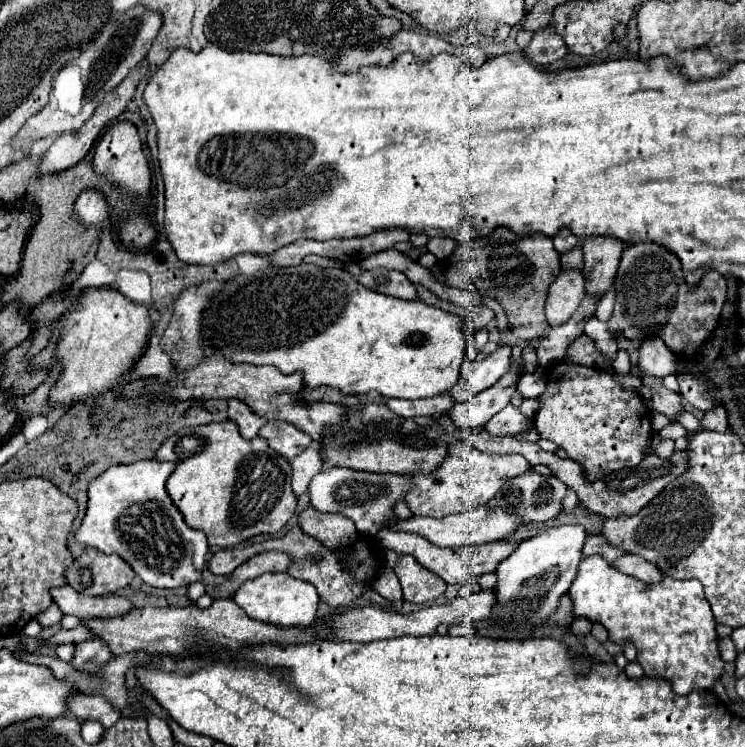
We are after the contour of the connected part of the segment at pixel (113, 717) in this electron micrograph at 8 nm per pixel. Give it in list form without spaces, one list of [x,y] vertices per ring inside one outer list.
[[[76,697],[70,701],[70,713],[80,721],[98,721],[104,729],[110,729],[120,719],[118,711],[102,697]]]

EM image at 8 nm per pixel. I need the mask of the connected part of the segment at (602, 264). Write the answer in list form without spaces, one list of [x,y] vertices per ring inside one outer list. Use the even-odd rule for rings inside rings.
[[[596,235],[584,239],[582,251],[584,251],[586,293],[604,295],[610,289],[624,247],[626,245],[620,239],[608,235]]]

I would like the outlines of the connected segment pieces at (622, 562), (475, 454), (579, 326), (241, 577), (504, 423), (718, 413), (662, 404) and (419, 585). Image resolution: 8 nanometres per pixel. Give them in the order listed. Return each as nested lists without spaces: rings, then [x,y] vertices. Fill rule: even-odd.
[[[624,555],[622,559],[618,559],[614,563],[614,567],[622,573],[628,573],[628,575],[644,581],[644,583],[660,583],[664,577],[656,565],[648,563],[646,559],[638,557],[638,555]]]
[[[454,441],[442,467],[438,467],[430,475],[412,477],[412,487],[404,493],[404,503],[408,505],[412,515],[422,517],[440,519],[452,513],[464,513],[476,509],[478,505],[486,505],[506,479],[512,479],[528,469],[530,465],[522,455],[484,455],[482,451],[476,451],[476,447],[472,447],[470,443]]]
[[[586,295],[582,299],[580,307],[576,309],[576,313],[572,315],[572,319],[568,319],[564,325],[552,327],[548,331],[548,335],[538,341],[536,355],[538,355],[540,367],[546,367],[548,363],[558,363],[560,359],[564,359],[568,345],[584,333],[584,325],[588,321],[588,315],[594,315],[596,307],[598,307],[596,299],[588,299],[588,295]]]
[[[260,553],[254,555],[252,559],[248,559],[246,563],[242,563],[230,575],[228,581],[220,583],[214,587],[214,593],[218,597],[226,597],[232,599],[236,589],[250,579],[256,579],[264,573],[278,573],[278,571],[286,571],[286,567],[290,565],[290,557],[286,553]]]
[[[508,405],[508,407],[502,409],[500,413],[496,413],[496,415],[484,425],[484,429],[486,429],[490,435],[498,437],[498,435],[516,435],[516,433],[520,433],[520,431],[530,429],[530,425],[532,425],[532,421],[528,421],[528,419],[520,413],[520,409],[516,409],[514,405]]]
[[[718,405],[716,409],[704,413],[704,417],[700,421],[700,429],[694,431],[694,433],[700,433],[700,431],[726,431],[726,429],[728,429],[726,409],[724,409],[724,405]]]
[[[642,379],[642,385],[652,391],[652,403],[656,405],[654,411],[664,413],[664,415],[668,415],[676,421],[676,415],[684,409],[682,403],[680,403],[682,401],[680,395],[674,393],[674,391],[668,391],[664,387],[662,379]]]
[[[400,555],[396,565],[392,567],[400,585],[404,599],[410,603],[428,603],[444,595],[448,583],[438,575],[420,567],[420,563],[412,555]]]

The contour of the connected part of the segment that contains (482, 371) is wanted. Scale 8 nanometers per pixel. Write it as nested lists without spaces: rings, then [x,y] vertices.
[[[500,345],[492,355],[486,355],[478,361],[464,361],[460,369],[458,383],[450,389],[450,395],[456,403],[468,401],[476,393],[492,387],[506,371],[510,363],[510,345]]]

